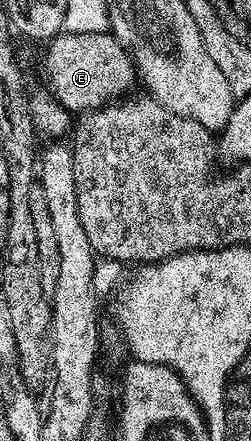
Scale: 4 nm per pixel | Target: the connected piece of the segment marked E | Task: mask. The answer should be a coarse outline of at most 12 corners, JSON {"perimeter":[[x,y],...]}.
{"perimeter":[[61,32],[45,46],[47,93],[96,110],[137,85],[110,32]]}

